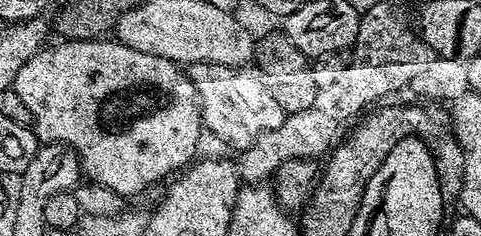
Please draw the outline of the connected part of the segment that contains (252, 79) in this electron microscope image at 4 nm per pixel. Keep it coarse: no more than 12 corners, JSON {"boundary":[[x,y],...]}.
{"boundary":[[192,64],[204,129],[234,150],[285,113],[258,67]]}

